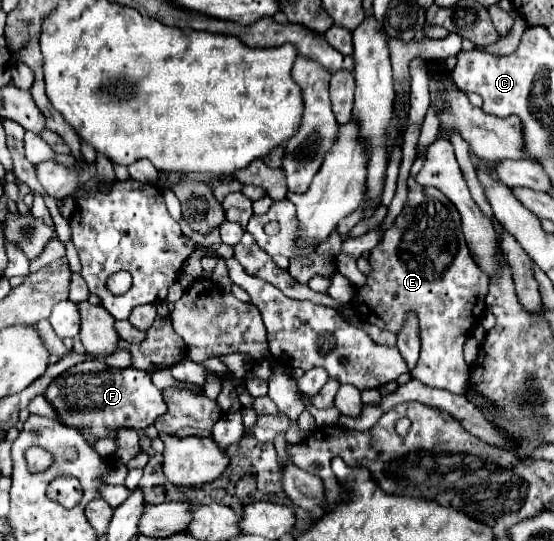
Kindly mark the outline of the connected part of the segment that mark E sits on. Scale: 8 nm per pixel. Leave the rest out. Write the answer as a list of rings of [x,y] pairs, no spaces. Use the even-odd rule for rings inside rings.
[[[415,159],[411,167],[411,175],[407,181],[409,197],[401,215],[385,231],[383,241],[371,251],[369,263],[373,271],[367,275],[367,285],[357,289],[355,293],[355,309],[359,311],[361,321],[373,323],[381,329],[397,333],[407,311],[415,311],[419,315],[419,337],[421,337],[421,355],[413,369],[413,377],[421,383],[437,389],[447,389],[455,395],[465,395],[469,389],[469,365],[463,359],[463,343],[471,335],[475,323],[481,319],[485,311],[485,293],[487,293],[487,273],[475,263],[465,243],[461,231],[461,215],[455,205],[435,187],[423,187],[415,181],[423,159]]]

